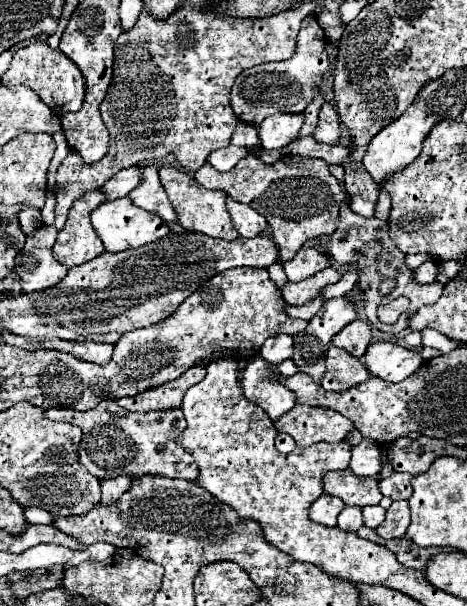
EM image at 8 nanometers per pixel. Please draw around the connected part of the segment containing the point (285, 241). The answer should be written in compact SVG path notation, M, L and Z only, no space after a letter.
M245 156L229 172L219 172L205 164L195 172L195 180L203 188L223 190L233 200L249 204L253 210L265 216L273 230L271 236L279 250L279 262L287 262L307 240L331 234L337 228L341 204L351 200L327 168L329 166L317 158L287 156L273 166L267 166L255 156Z

